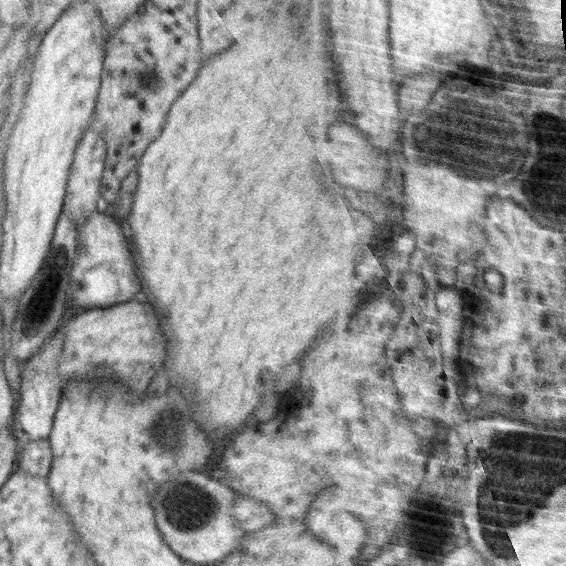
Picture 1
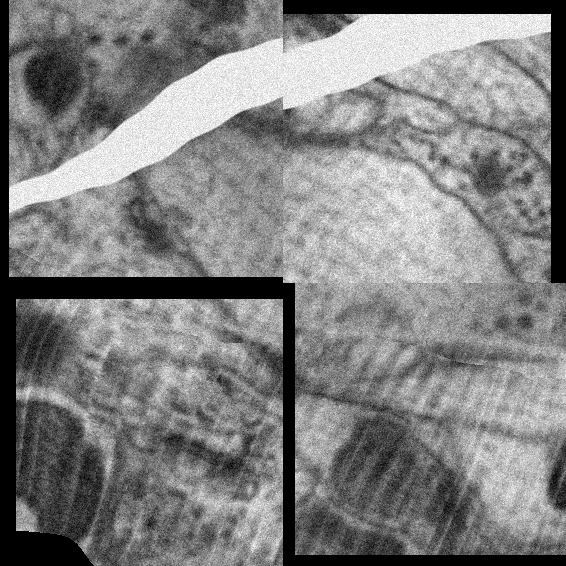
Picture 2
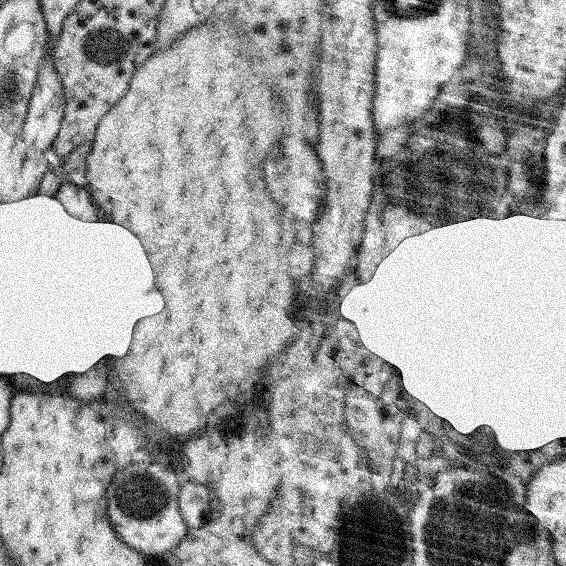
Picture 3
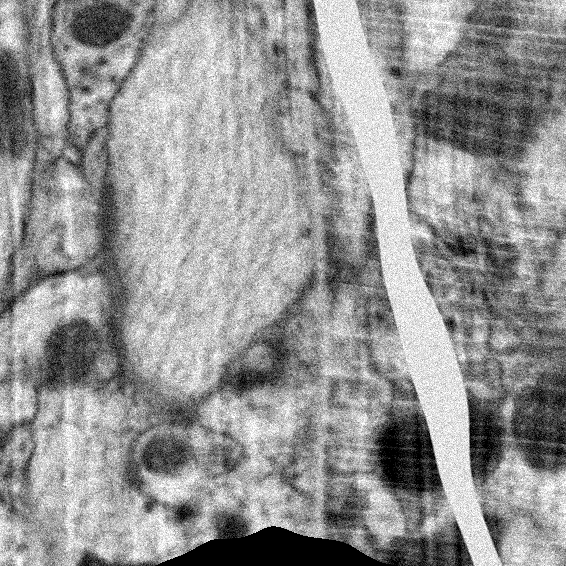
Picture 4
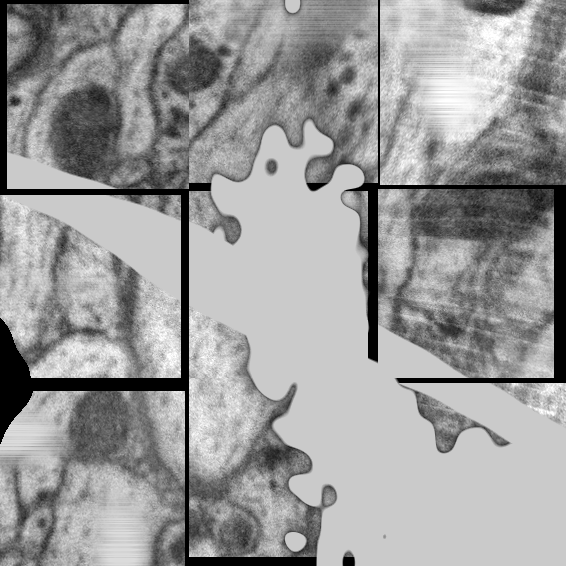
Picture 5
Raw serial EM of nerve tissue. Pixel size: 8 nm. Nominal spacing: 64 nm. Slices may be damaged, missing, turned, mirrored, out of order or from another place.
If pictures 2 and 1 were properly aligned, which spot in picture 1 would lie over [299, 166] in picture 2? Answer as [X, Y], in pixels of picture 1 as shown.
[161, 274]

